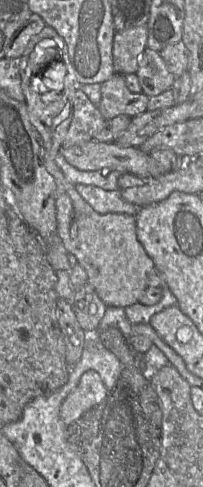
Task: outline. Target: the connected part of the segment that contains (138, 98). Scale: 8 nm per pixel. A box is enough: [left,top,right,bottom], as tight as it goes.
[98,73,149,120]

